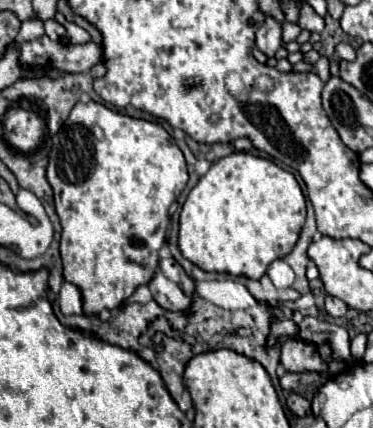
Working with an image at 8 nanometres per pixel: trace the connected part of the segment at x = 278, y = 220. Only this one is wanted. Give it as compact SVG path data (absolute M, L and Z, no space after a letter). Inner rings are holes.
M233 152L233 154L213 162L209 172L205 176L201 176L197 186L189 192L189 196L187 196L185 204L183 204L183 210L181 210L181 218L179 218L179 248L181 248L181 254L189 262L193 262L195 266L199 266L205 272L219 272L219 274L231 274L231 276L247 276L247 278L259 280L273 260L283 258L285 254L291 252L291 248L295 246L295 242L299 238L299 232L301 232L303 224L305 224L305 196L303 196L303 192L301 192L301 188L299 188L299 184L295 180L295 176L291 172L279 168L275 162L271 162L267 158L253 156L249 152Z

